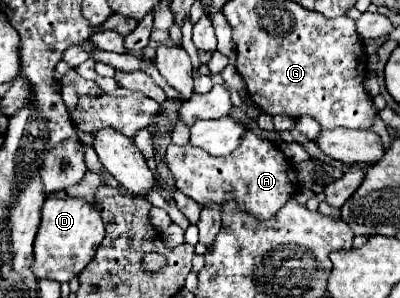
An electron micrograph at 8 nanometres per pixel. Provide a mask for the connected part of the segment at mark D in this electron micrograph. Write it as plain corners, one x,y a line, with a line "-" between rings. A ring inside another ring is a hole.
48,198
42,206
42,220
38,226
38,234
34,240
34,276
70,282
76,278
92,260
100,242
104,240
104,222
94,206
80,198

